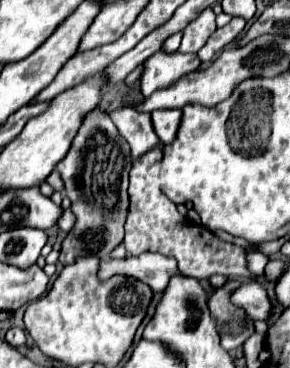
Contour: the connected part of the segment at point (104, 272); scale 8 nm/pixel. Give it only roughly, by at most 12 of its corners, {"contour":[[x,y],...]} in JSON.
{"contour":[[141,253],[101,259],[97,277],[135,277],[163,291],[179,269],[173,257]]}

